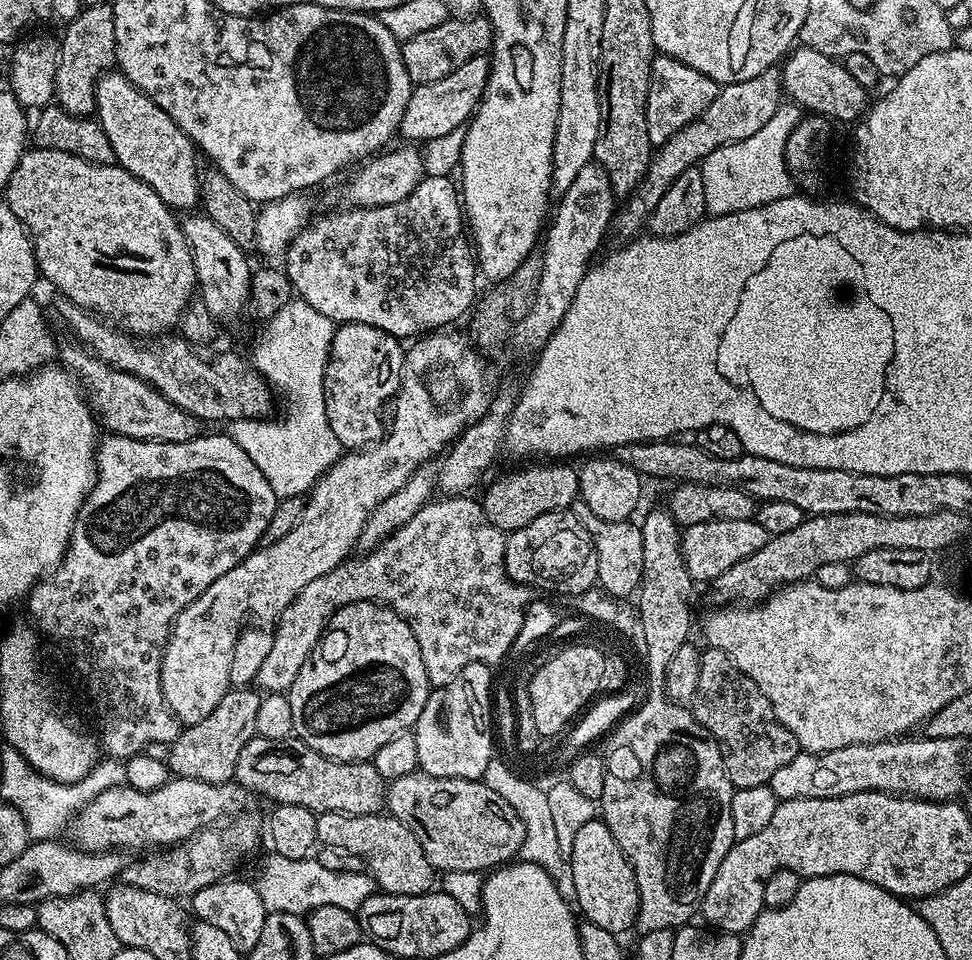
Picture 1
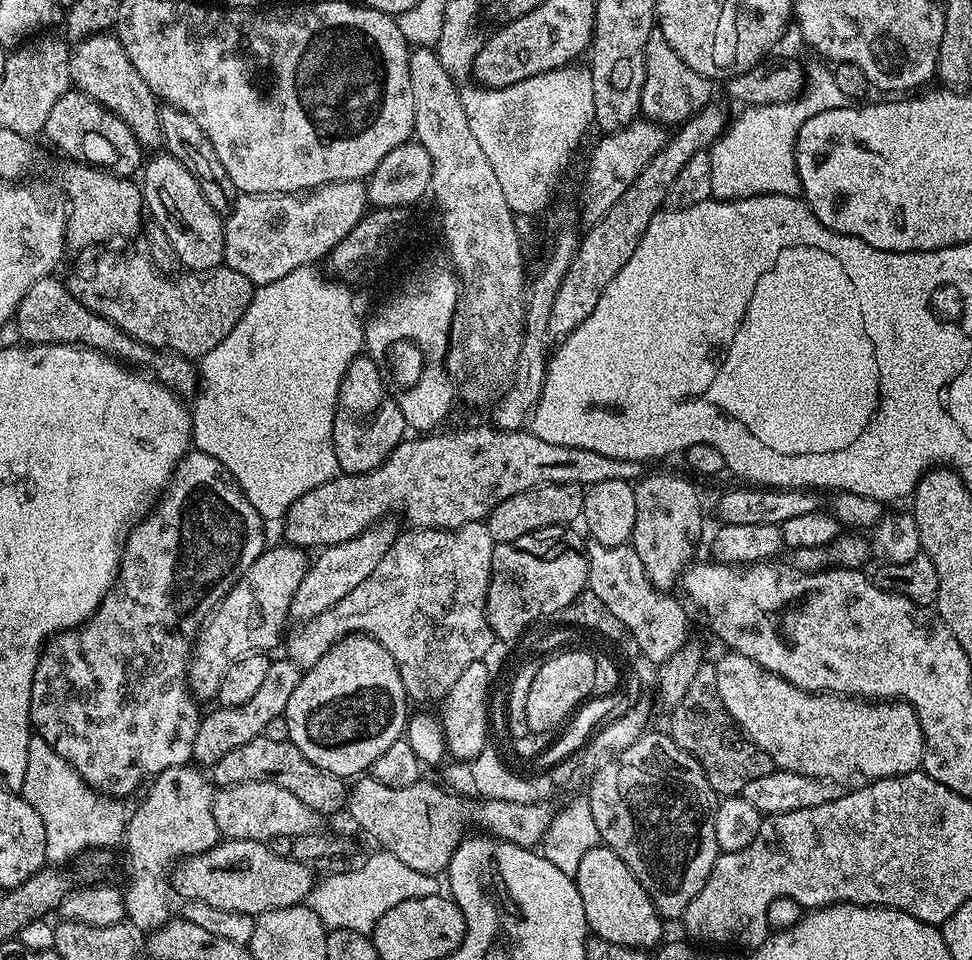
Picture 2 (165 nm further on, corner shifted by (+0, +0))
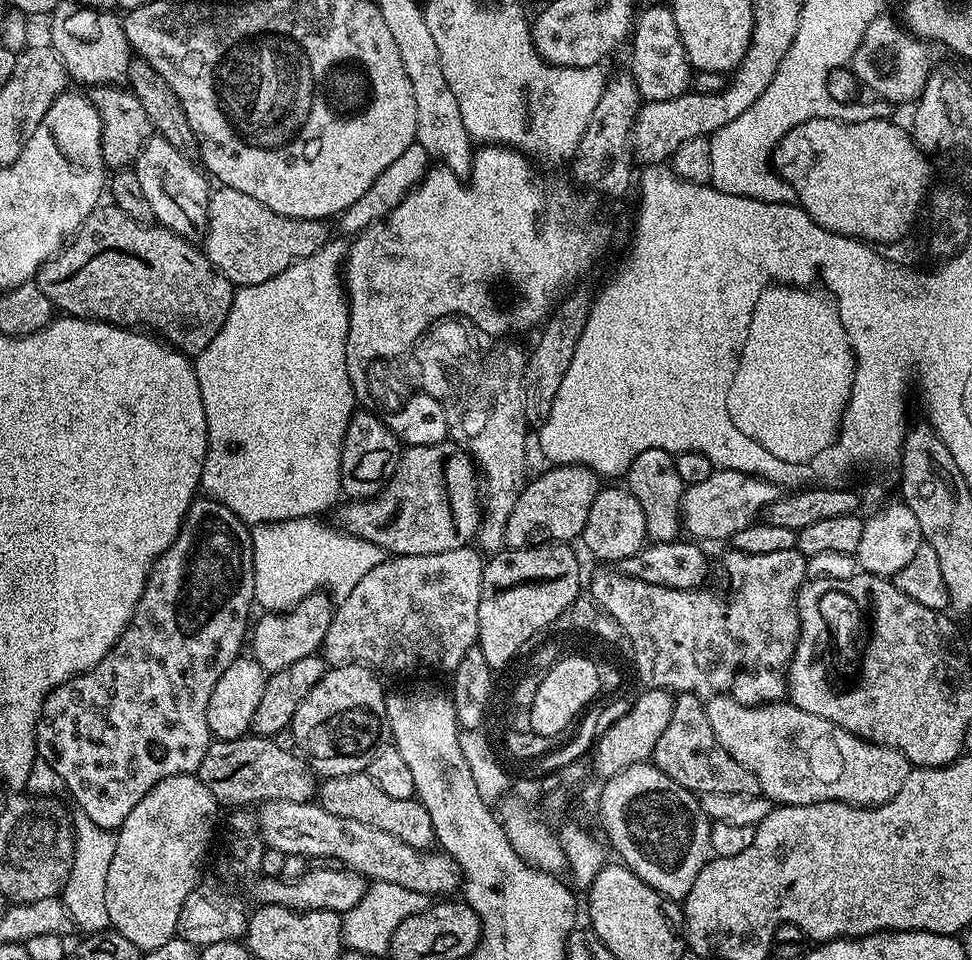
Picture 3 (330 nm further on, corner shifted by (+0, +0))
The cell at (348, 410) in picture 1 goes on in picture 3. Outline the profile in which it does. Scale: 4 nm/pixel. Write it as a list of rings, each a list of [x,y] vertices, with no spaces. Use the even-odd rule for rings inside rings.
[[[357,411],[346,426],[342,466],[340,467],[341,493],[348,500],[369,500],[371,496],[377,496],[384,489],[388,479],[396,473],[401,455],[402,444],[397,433],[381,417],[377,416],[375,411]]]

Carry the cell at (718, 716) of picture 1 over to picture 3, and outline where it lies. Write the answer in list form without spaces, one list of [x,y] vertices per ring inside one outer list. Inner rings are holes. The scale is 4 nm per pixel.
[[[680,694],[675,697],[674,714],[670,718],[670,726],[662,730],[662,738],[652,751],[651,763],[656,765],[662,774],[666,774],[678,786],[697,794],[746,794],[755,796],[760,792],[758,780],[746,766],[742,766],[714,738],[714,730],[710,730],[708,715],[704,709],[705,701],[691,694]]]

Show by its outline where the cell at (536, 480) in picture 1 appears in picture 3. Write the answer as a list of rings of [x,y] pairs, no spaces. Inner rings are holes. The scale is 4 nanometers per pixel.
[[[561,464],[549,467],[549,472],[541,474],[537,480],[529,479],[514,502],[514,508],[506,522],[504,544],[508,548],[530,548],[553,542],[572,542],[579,537],[586,526],[586,518],[590,518],[590,506],[594,506],[594,498],[602,487],[601,477],[591,468],[583,468],[581,464]]]

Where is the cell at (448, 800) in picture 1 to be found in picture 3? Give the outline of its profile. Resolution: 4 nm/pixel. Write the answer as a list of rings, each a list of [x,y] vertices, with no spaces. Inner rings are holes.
[[[367,771],[327,777],[319,785],[318,803],[321,808],[330,810],[330,814],[338,814],[338,818],[358,818],[358,822],[378,826],[378,830],[386,830],[386,834],[394,834],[394,838],[402,838],[406,846],[428,850],[436,844],[434,822],[430,822],[430,814],[426,806],[415,798],[411,800],[390,798],[390,794],[385,794],[371,780]]]

